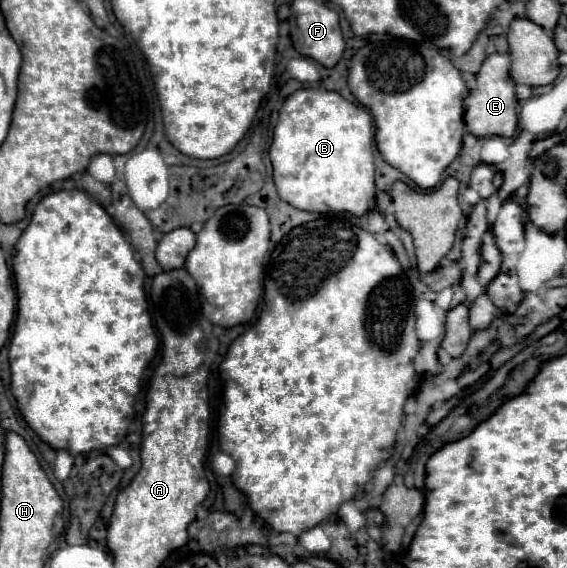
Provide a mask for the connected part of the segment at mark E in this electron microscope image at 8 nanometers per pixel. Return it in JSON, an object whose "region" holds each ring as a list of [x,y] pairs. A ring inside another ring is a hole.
{"region":[[[508,54],[488,56],[480,72],[476,74],[476,82],[478,82],[476,88],[464,100],[466,130],[478,138],[484,138],[484,136],[512,138],[518,128],[518,116],[516,116],[518,98],[514,94],[514,82],[510,78],[510,56]]]}

